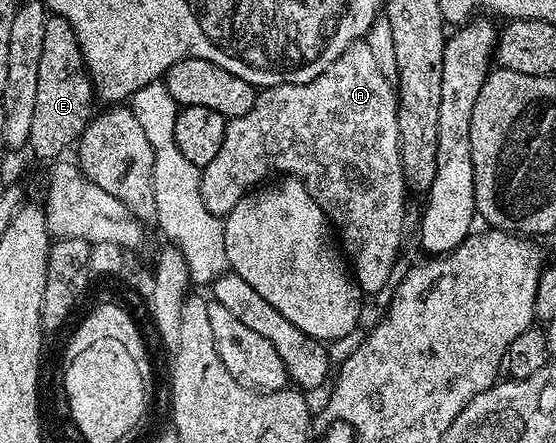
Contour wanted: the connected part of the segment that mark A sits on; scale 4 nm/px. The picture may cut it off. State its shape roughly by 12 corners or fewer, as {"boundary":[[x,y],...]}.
{"boundary":[[366,40],[258,90],[201,169],[223,219],[270,173],[390,286],[409,186],[399,98]]}

